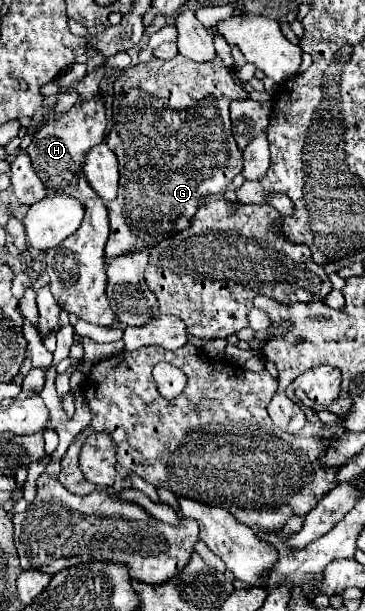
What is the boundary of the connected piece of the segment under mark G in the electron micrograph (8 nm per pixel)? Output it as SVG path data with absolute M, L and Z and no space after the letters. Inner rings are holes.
M175 55L169 61L151 59L141 67L127 67L121 71L115 79L113 129L105 141L119 159L119 191L107 205L111 223L111 235L105 245L107 265L113 257L137 249L153 249L171 235L187 229L205 197L227 191L233 177L243 171L243 151L237 149L229 117L229 105L241 99L247 99L247 93L235 83L233 73L219 55L205 63Z

